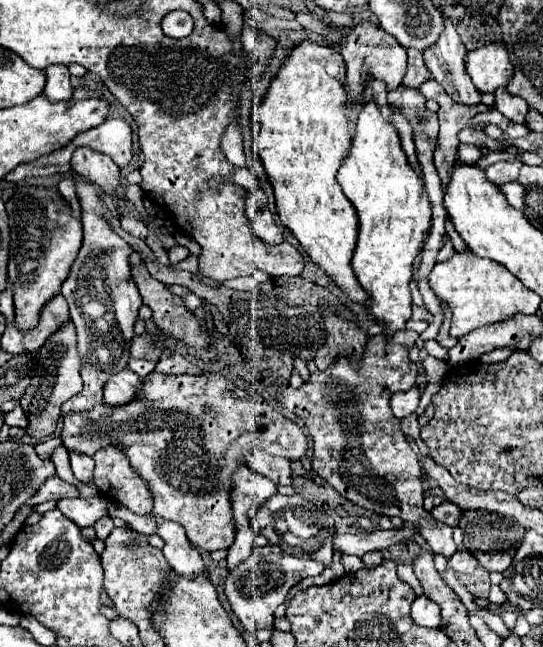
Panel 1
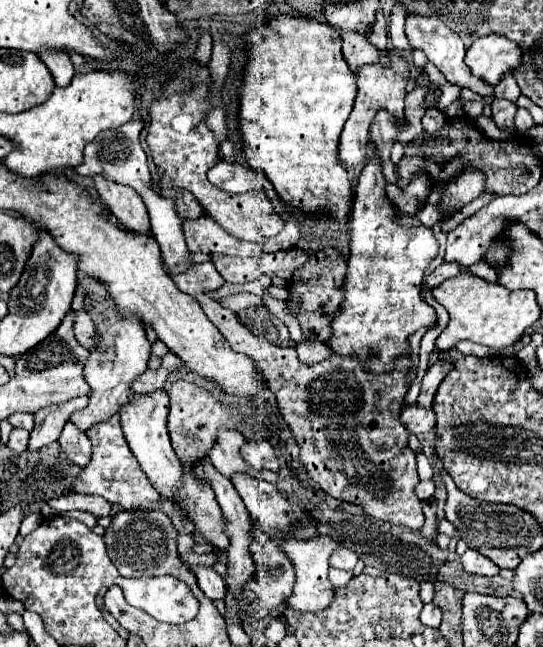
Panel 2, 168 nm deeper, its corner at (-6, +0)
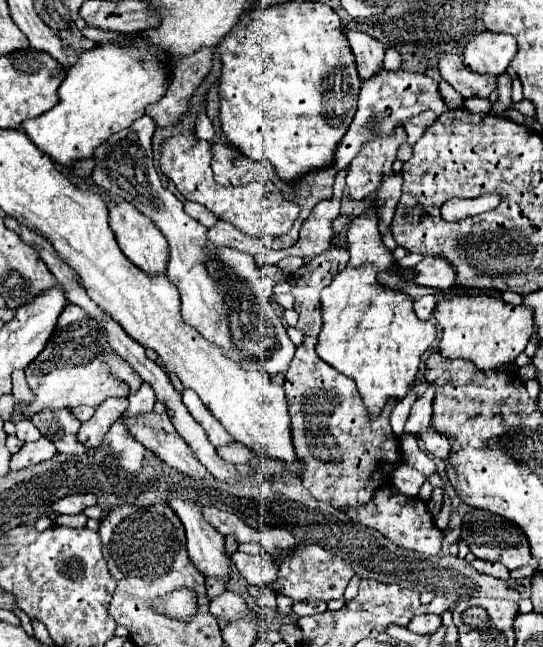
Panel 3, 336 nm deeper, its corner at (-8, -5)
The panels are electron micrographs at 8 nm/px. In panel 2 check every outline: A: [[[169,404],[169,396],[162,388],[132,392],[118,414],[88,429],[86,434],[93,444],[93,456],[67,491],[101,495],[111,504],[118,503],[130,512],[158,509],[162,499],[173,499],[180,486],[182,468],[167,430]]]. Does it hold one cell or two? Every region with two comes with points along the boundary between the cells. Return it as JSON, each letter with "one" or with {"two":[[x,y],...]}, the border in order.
{"A":{"two":[[118,413],[121,430],[130,451],[148,480],[163,498]]}}

